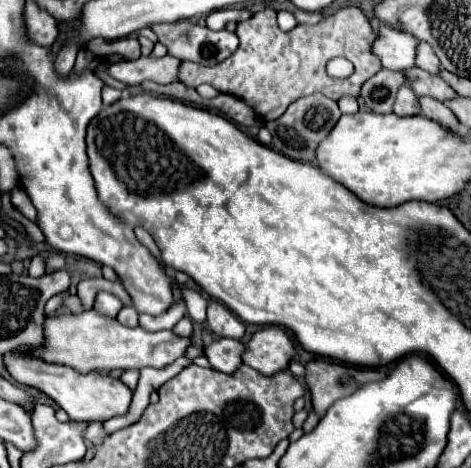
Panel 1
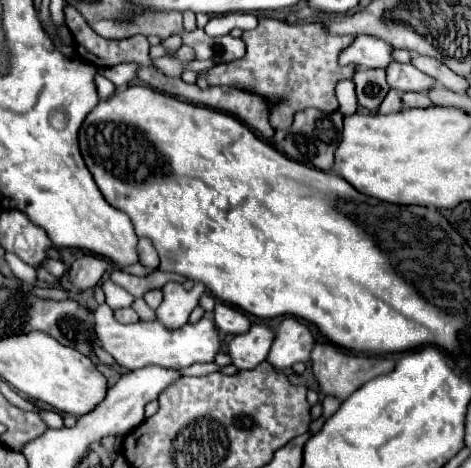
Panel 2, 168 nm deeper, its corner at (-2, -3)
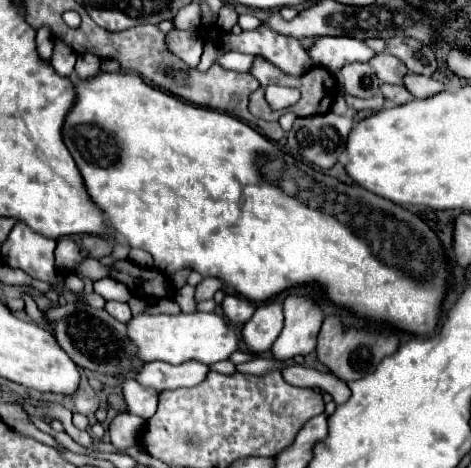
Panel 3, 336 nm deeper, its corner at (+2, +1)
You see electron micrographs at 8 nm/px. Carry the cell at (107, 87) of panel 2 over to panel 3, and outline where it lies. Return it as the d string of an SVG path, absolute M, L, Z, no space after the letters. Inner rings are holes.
M79 54L77 56L77 64L75 64L75 72L79 78L89 78L95 76L99 72L101 60L93 54Z

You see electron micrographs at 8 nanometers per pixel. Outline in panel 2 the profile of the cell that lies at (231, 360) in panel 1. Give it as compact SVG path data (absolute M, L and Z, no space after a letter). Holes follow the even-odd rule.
M253 324L247 334L239 334L229 342L227 354L237 370L251 370L267 358L273 342L273 330L263 324Z

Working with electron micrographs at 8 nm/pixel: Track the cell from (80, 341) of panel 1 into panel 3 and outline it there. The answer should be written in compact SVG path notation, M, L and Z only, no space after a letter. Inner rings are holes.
M193 312L193 314L141 314L129 320L129 338L137 344L139 356L145 362L163 360L171 364L181 364L183 360L201 360L203 364L215 364L219 360L229 360L233 352L239 350L237 330L215 312Z

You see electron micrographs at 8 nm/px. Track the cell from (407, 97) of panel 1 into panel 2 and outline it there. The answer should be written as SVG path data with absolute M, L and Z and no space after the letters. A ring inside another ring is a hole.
M391 90L389 96L383 100L379 112L381 114L391 114L391 112L401 112L403 104L401 104L401 92L399 90Z

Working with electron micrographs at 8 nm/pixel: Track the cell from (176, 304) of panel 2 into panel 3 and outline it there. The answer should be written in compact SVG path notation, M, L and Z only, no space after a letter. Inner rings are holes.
M205 278L199 286L197 286L197 292L195 292L195 298L201 302L201 300L207 300L207 298L213 298L217 290L223 288L223 282L219 278Z

